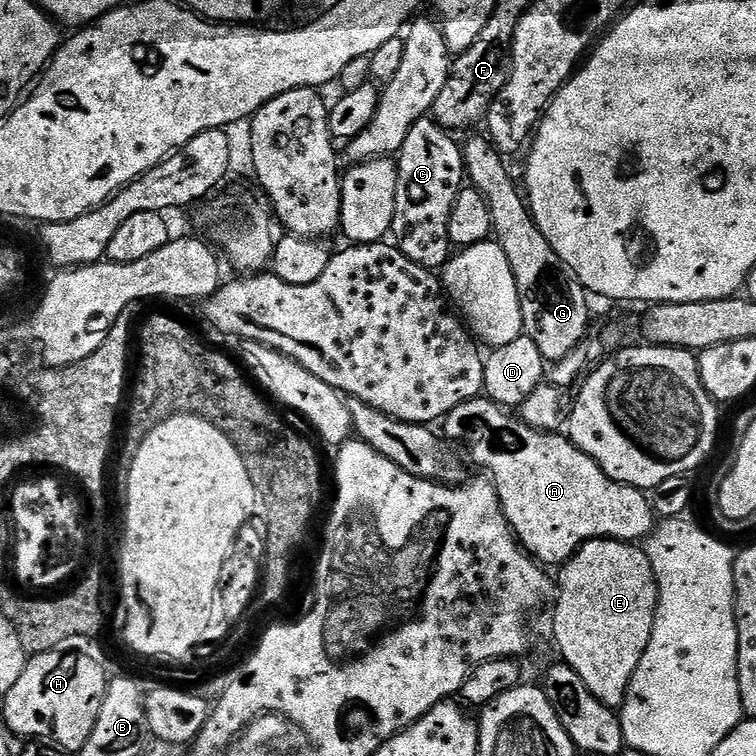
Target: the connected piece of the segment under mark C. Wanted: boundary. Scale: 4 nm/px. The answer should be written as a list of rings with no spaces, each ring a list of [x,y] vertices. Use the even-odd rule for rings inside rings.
[[[425,118],[414,122],[410,134],[406,134],[406,142],[402,142],[399,153],[395,157],[398,190],[394,198],[394,222],[390,236],[395,247],[399,248],[402,254],[406,254],[410,262],[421,264],[429,270],[443,269],[454,252],[454,245],[450,238],[450,214],[460,189],[466,184],[464,153],[458,140],[456,144],[456,140],[457,137],[447,128],[436,123],[435,119]]]

